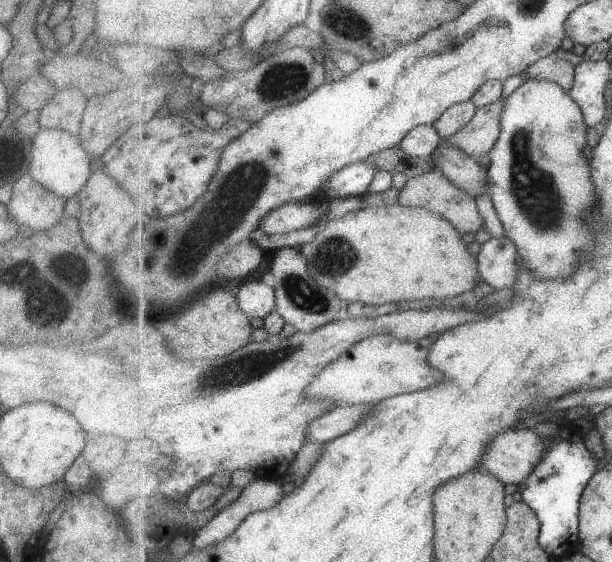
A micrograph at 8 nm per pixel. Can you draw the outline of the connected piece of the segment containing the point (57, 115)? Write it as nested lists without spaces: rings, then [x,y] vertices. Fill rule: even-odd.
[[[62,88],[39,109],[38,123],[41,128],[56,128],[76,136],[80,129],[81,115],[87,98],[77,88]]]

